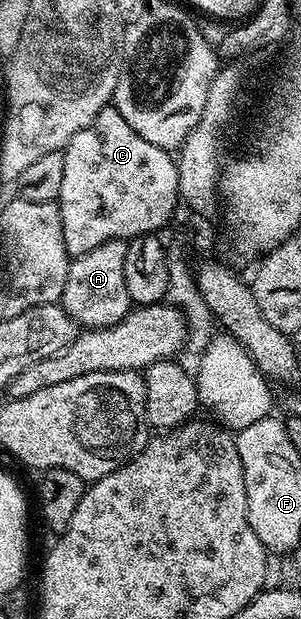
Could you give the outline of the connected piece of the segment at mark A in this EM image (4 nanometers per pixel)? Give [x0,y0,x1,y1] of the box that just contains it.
[60,240,131,328]

